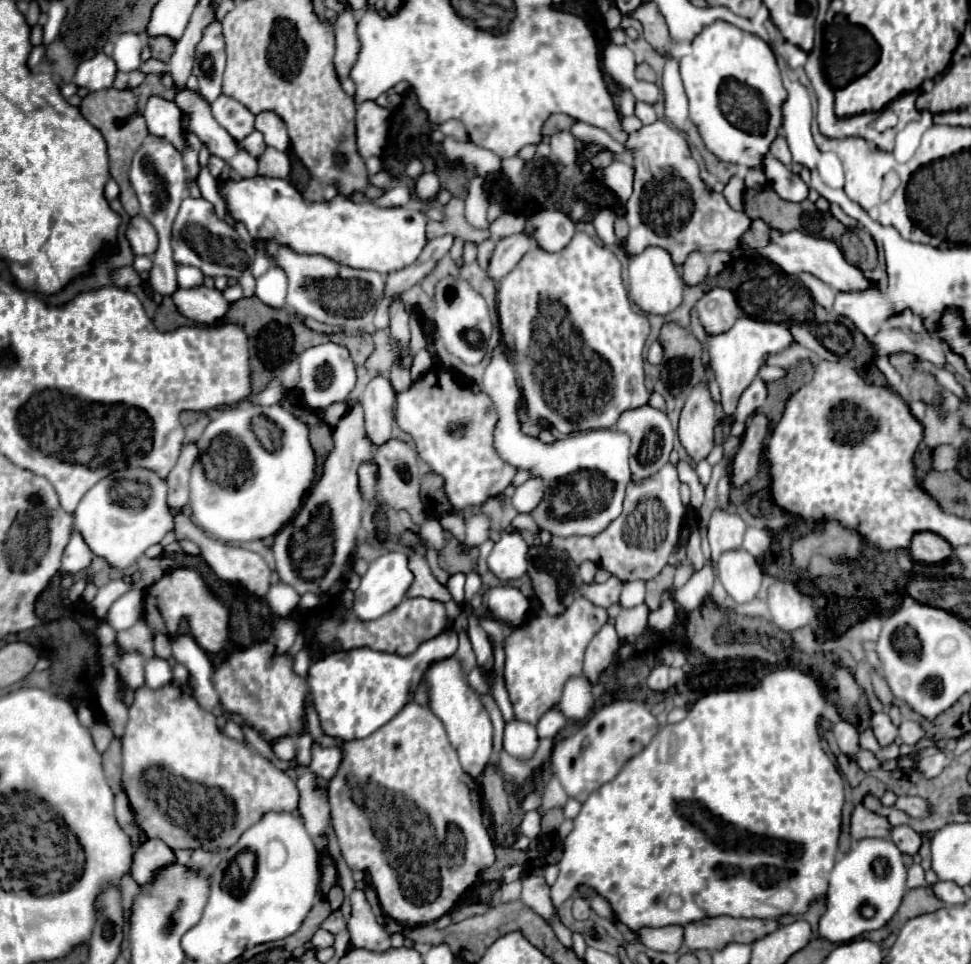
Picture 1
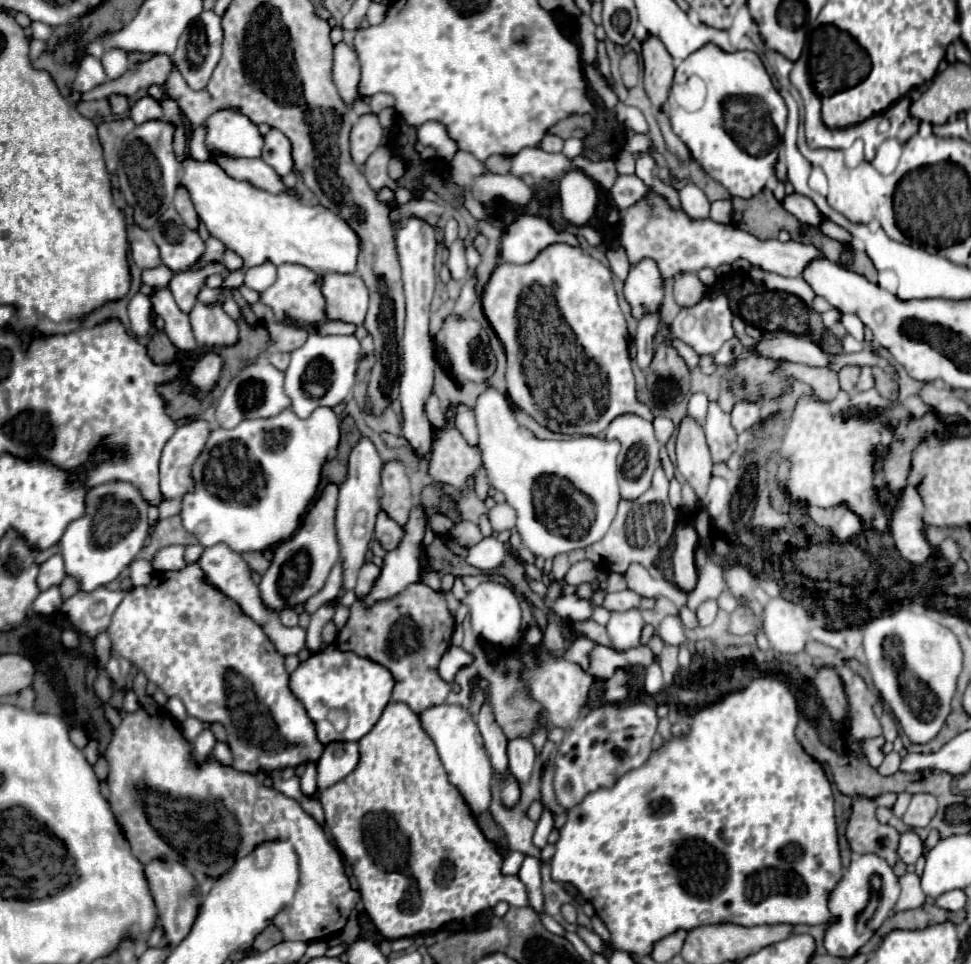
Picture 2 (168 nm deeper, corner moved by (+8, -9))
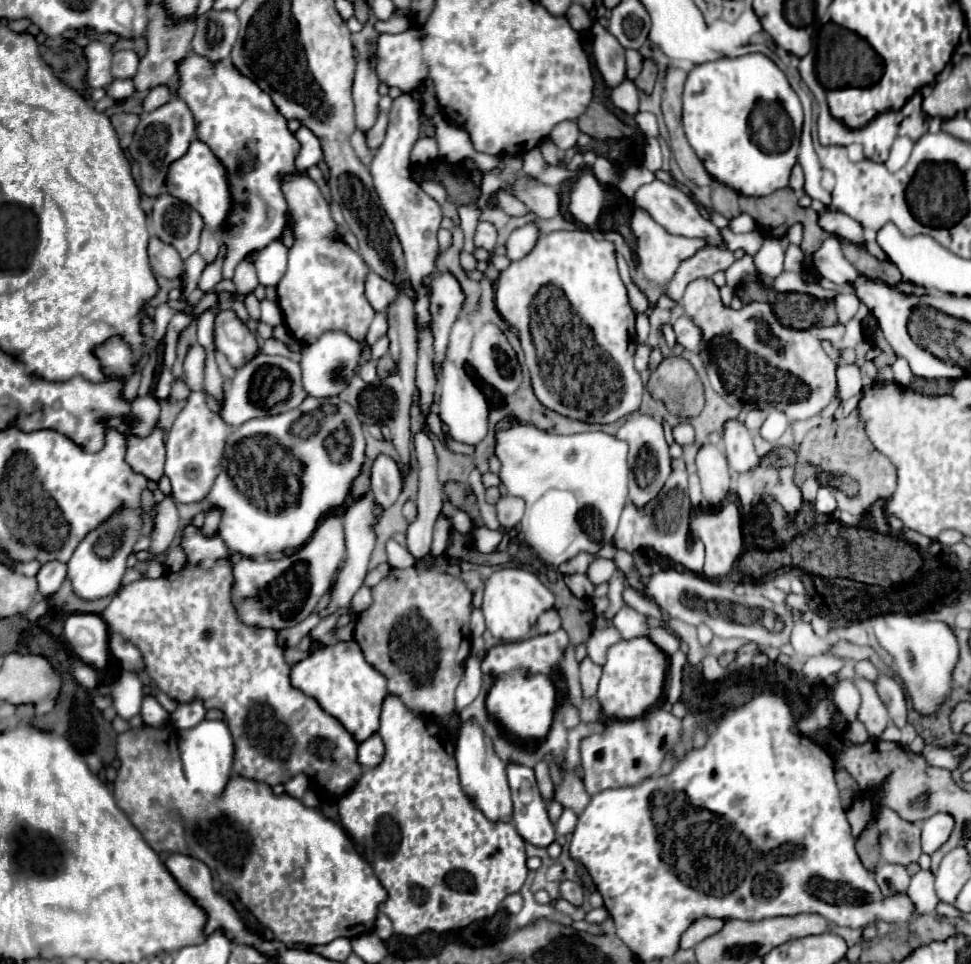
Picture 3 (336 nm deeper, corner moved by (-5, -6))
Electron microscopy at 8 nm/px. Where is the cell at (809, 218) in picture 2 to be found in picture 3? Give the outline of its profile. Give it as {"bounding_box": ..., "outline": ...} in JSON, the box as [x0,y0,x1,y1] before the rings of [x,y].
{"bounding_box":[820,209,864,247],"outline":[[[828,209],[826,213],[820,213],[820,225],[822,229],[826,229],[828,233],[846,239],[854,245],[864,247],[864,229],[862,225],[858,225],[858,221],[846,217],[844,213],[838,213],[836,209]]]}

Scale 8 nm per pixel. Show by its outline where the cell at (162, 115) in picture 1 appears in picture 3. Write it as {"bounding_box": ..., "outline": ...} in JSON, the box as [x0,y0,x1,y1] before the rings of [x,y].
{"bounding_box":[144,85,172,113],"outline":[[[158,85],[154,89],[150,89],[148,97],[144,99],[144,111],[150,113],[154,109],[158,109],[158,105],[164,105],[166,101],[170,101],[172,95],[170,95],[170,89],[166,85]]]}

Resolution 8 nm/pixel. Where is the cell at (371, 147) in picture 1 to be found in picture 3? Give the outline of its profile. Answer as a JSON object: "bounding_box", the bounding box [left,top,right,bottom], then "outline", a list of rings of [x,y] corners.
{"bounding_box":[366,113,384,147],"outline":[[[384,113],[378,115],[376,125],[366,133],[366,143],[372,147],[378,147],[382,143],[382,139],[384,139]]]}

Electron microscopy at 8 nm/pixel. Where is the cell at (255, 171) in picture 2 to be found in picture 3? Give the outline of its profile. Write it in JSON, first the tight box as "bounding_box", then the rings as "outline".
{"bounding_box":[276,177,376,367],"outline":[[[286,177],[282,181],[282,191],[294,217],[294,245],[288,251],[288,269],[276,287],[284,325],[300,343],[314,343],[324,331],[348,333],[362,343],[360,367],[366,361],[372,361],[372,347],[366,343],[366,333],[376,311],[364,295],[364,279],[370,273],[370,267],[342,241],[328,203],[310,177]]]}

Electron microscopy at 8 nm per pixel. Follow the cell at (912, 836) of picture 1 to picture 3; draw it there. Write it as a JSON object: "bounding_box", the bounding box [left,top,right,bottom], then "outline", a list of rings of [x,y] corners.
{"bounding_box":[920,813,954,855],"outline":[[[936,813],[930,819],[920,823],[922,827],[922,851],[932,855],[938,847],[942,847],[952,829],[954,829],[954,817],[950,813]]]}

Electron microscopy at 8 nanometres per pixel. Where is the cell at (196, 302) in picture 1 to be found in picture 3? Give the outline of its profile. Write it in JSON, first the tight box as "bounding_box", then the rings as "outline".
{"bounding_box":[214,311,258,369],"outline":[[[220,311],[214,319],[214,343],[234,369],[242,369],[258,353],[256,335],[236,317],[234,311]]]}

